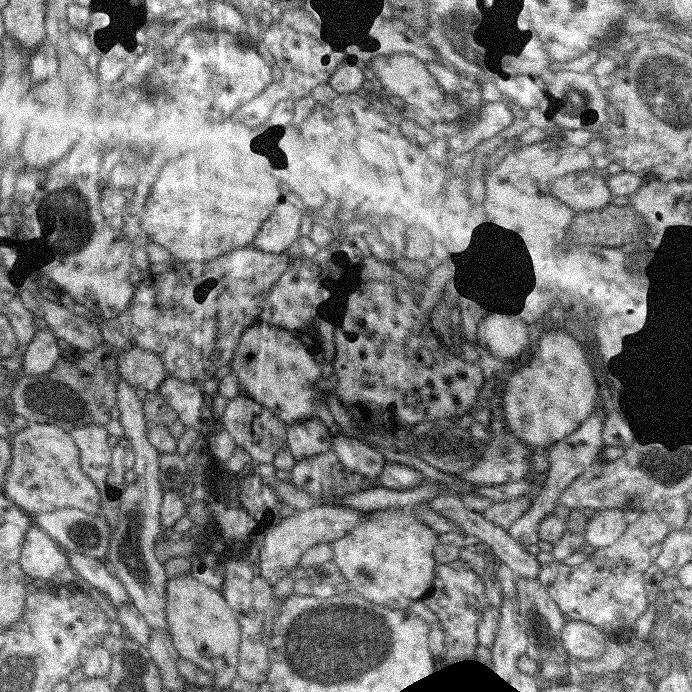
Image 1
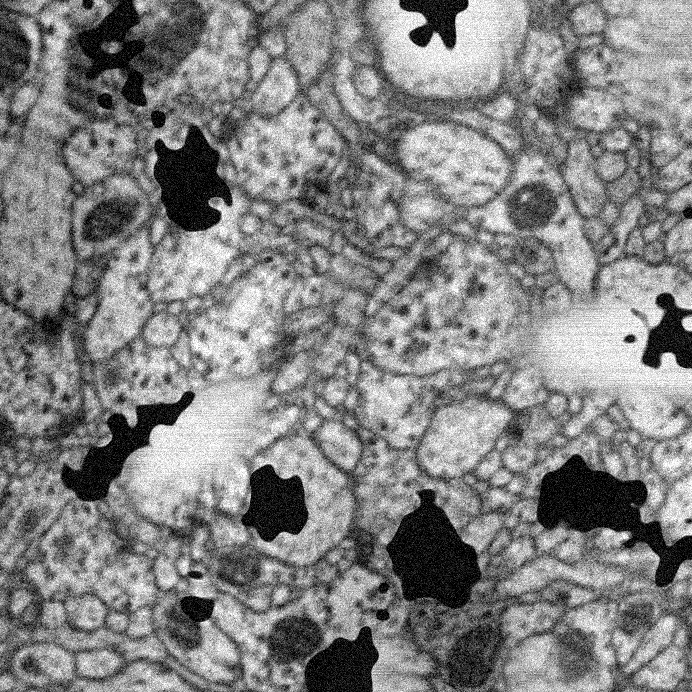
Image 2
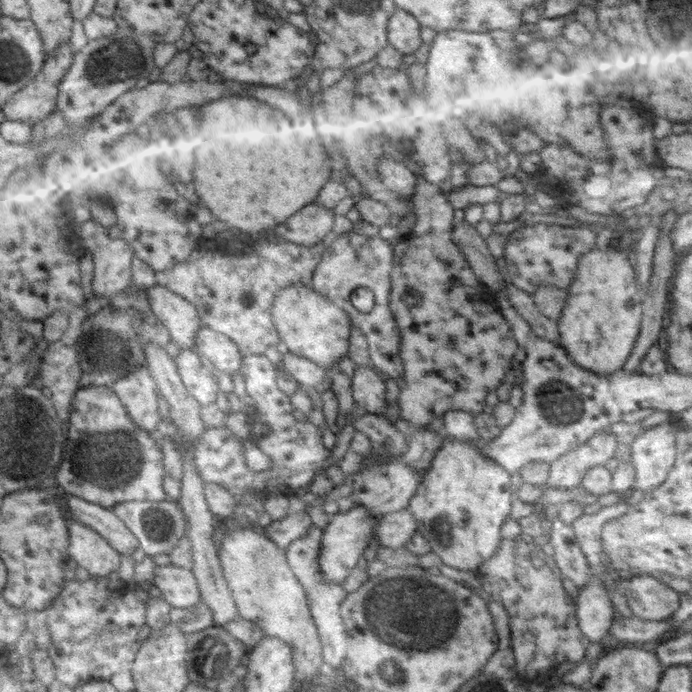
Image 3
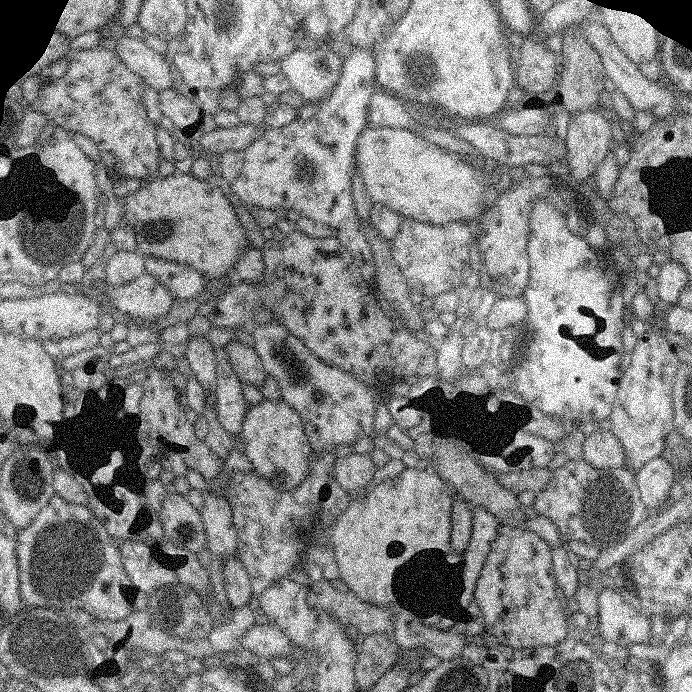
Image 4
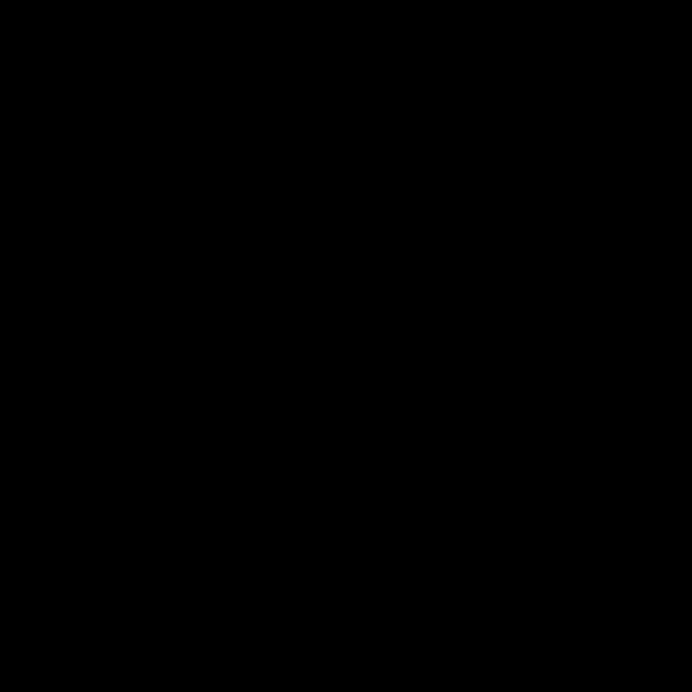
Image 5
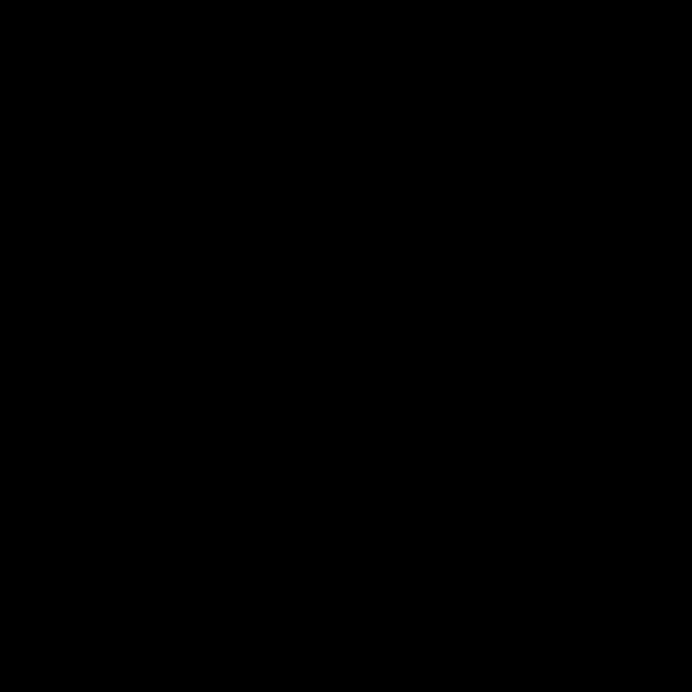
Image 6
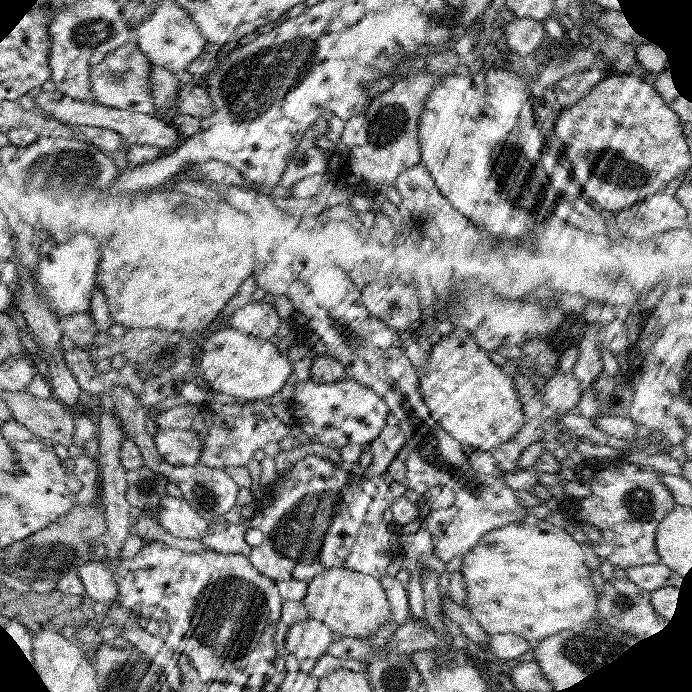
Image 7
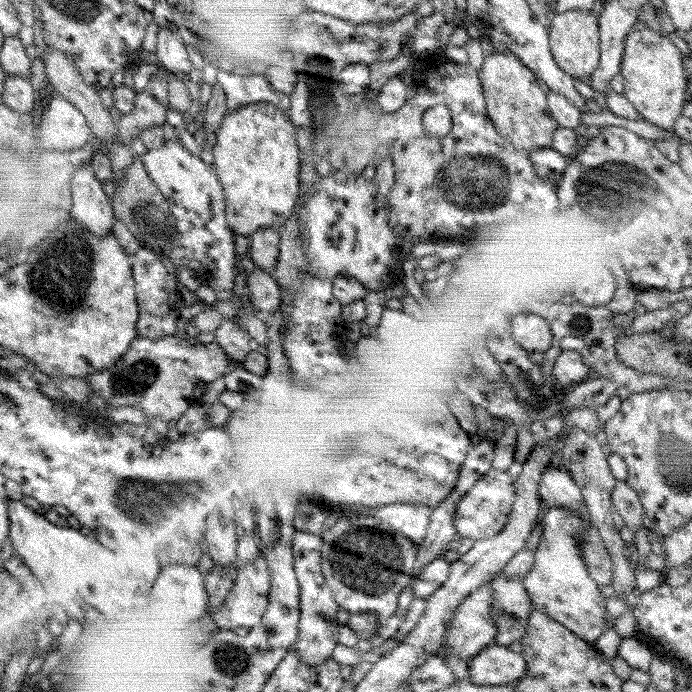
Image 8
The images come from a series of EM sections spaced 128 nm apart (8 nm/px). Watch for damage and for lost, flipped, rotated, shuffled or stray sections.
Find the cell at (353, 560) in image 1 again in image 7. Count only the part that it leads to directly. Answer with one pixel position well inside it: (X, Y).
(471, 400)

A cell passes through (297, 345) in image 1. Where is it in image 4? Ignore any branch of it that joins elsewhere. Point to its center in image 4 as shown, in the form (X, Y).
(275, 442)

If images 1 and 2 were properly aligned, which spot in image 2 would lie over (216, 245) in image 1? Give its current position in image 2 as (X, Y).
(341, 502)

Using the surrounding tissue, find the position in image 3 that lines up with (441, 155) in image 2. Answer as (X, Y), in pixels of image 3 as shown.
(603, 312)

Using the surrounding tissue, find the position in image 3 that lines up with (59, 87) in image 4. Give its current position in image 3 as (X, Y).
(539, 662)

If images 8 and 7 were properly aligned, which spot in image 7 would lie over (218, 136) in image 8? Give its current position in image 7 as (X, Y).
(512, 386)

